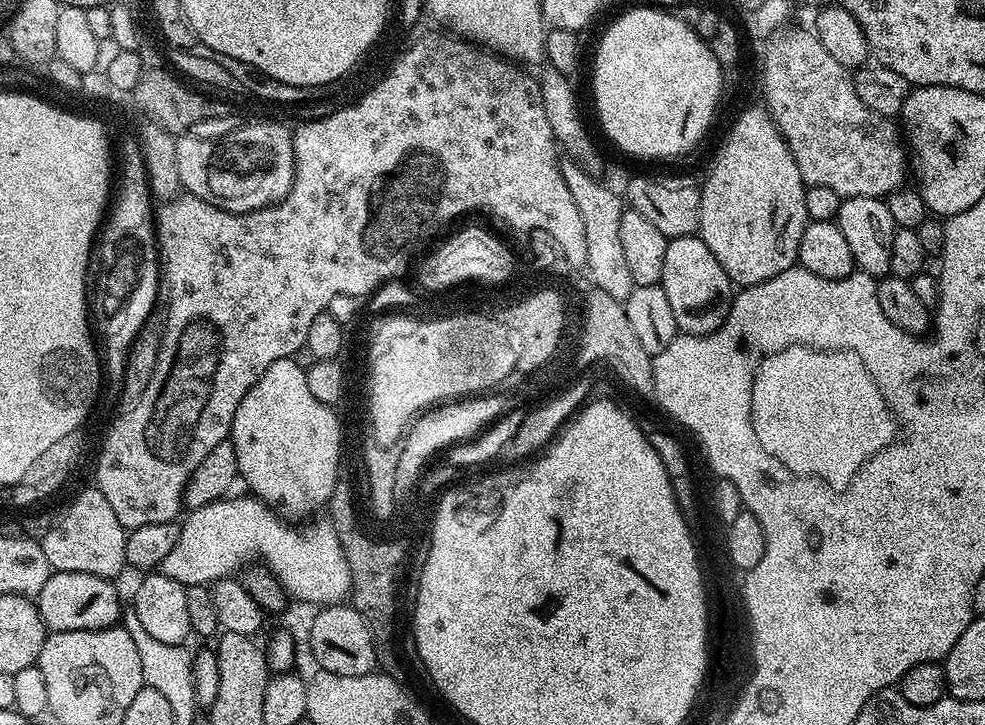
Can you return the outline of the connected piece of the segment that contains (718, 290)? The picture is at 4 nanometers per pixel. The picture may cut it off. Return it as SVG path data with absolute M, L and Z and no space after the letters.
M674 236L666 246L666 259L662 262L659 283L674 310L674 322L681 333L704 336L722 326L734 297L732 279L722 270L722 262L714 258L710 246L699 236Z

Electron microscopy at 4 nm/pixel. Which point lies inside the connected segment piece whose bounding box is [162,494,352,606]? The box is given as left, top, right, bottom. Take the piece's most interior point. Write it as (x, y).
(310, 565)

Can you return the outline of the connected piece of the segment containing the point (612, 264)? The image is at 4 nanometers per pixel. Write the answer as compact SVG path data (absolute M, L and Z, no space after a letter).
M572 158L560 160L560 173L574 194L574 206L578 206L578 215L582 217L582 230L586 230L586 272L592 275L592 284L606 290L610 298L621 302L632 293L633 283L630 278L630 265L622 251L622 214L626 211L623 199L616 197L612 188L607 188L593 173Z

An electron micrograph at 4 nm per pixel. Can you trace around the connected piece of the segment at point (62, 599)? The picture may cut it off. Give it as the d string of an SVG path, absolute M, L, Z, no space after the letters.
M53 572L46 578L38 597L40 616L48 632L66 630L102 630L111 628L121 619L122 603L111 579L94 574Z

